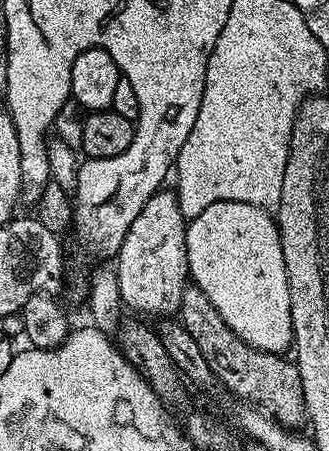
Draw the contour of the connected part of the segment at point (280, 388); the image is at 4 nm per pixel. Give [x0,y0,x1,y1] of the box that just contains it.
[180,284,307,431]

